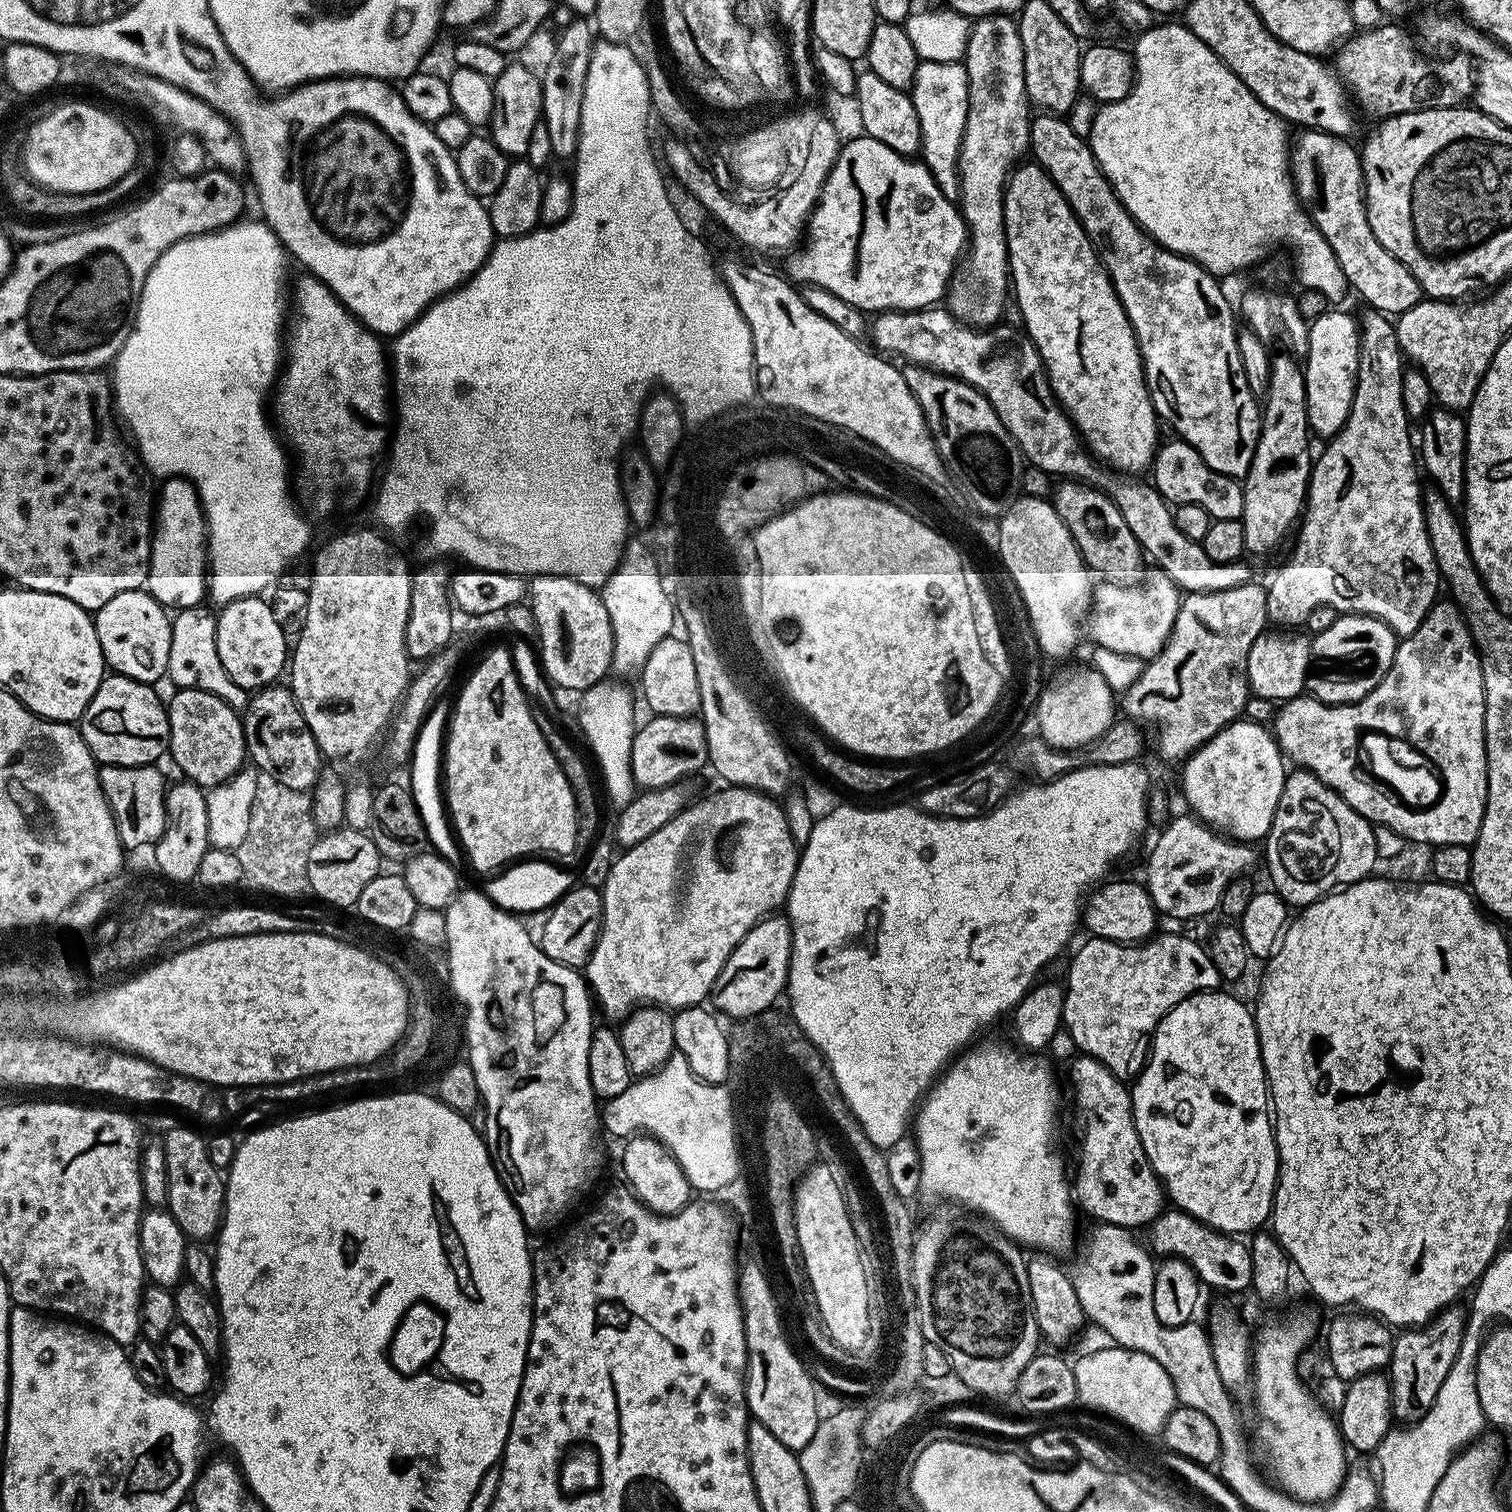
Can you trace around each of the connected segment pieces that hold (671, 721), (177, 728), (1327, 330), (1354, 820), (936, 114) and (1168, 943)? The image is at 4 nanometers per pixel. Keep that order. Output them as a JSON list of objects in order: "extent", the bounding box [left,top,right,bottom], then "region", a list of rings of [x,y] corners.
[{"extent":[631,715,708,788],"region":[[[653,715],[637,729],[631,744],[631,772],[637,787],[665,788],[708,764],[708,746],[703,721],[697,717]]]},{"extent":[167,688,246,790],"region":[[[181,688],[173,691],[172,701],[167,701],[168,710],[168,752],[172,760],[184,771],[183,775],[193,784],[199,784],[205,790],[217,788],[246,764],[244,746],[244,722],[241,713],[231,708],[222,698],[210,694],[206,690]]]},{"extent":[1302,310,1360,438],"region":[[[1329,310],[1309,323],[1308,361],[1304,360],[1302,367],[1308,399],[1308,422],[1317,437],[1331,438],[1342,430],[1354,398],[1359,354],[1360,326],[1355,315]]]},{"extent":[1266,770,1378,906],"region":[[[1292,770],[1285,775],[1282,798],[1278,798],[1276,816],[1272,819],[1272,828],[1269,830],[1266,837],[1266,845],[1267,844],[1268,876],[1272,879],[1272,884],[1270,884],[1271,891],[1277,892],[1277,894],[1284,899],[1285,904],[1289,906],[1313,904],[1314,901],[1320,899],[1321,896],[1327,896],[1329,892],[1339,889],[1341,886],[1356,884],[1360,880],[1369,879],[1369,877],[1373,875],[1378,859],[1376,855],[1376,828],[1373,827],[1366,817],[1358,815],[1333,788],[1326,786],[1313,772],[1306,772],[1303,770]]]},{"extent":[910,60,968,202],"region":[[[920,60],[910,89],[918,114],[922,162],[930,170],[938,190],[953,202],[960,199],[960,147],[968,117],[968,75],[963,63]]]},{"extent":[1063,936,1222,1082],"region":[[[1160,936],[1137,944],[1115,944],[1112,940],[1088,938],[1068,964],[1068,984],[1064,988],[1063,1031],[1080,1047],[1086,1056],[1093,1056],[1125,1082],[1135,1081],[1143,1070],[1150,1051],[1150,1041],[1158,1022],[1178,1002],[1196,992],[1211,992],[1221,987],[1222,981],[1214,962],[1210,962],[1207,947],[1188,936]]]}]

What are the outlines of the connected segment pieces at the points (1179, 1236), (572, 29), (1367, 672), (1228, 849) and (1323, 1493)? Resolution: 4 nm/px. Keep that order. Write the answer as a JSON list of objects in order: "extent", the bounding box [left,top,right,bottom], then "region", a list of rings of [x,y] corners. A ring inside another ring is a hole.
[{"extent":[1150,1210,1252,1292],"region":[[[1165,1210],[1150,1226],[1153,1253],[1164,1258],[1185,1260],[1196,1272],[1201,1285],[1221,1288],[1224,1292],[1248,1292],[1252,1286],[1252,1263],[1250,1247],[1243,1239],[1227,1232],[1217,1232],[1209,1224],[1202,1223],[1179,1210]]]},{"extent":[540,18,594,161],"region":[[[577,18],[570,26],[561,29],[556,38],[554,56],[540,76],[543,86],[542,122],[549,131],[552,155],[558,160],[569,161],[575,157],[577,138],[580,137],[582,97],[594,43],[593,27],[584,20],[587,19]]]},{"extent":[1307,614,1398,704],"region":[[[1351,614],[1337,615],[1330,626],[1326,626],[1321,632],[1315,633],[1311,637],[1312,654],[1318,661],[1320,660],[1349,660],[1356,664],[1361,660],[1364,665],[1357,670],[1353,676],[1316,676],[1313,675],[1307,681],[1307,695],[1314,697],[1323,704],[1356,704],[1374,686],[1382,682],[1382,678],[1390,670],[1394,662],[1398,637],[1386,622],[1382,622],[1373,616],[1353,616]]]},{"extent":[1146,815,1256,920],"region":[[[1173,815],[1161,831],[1148,856],[1146,887],[1157,913],[1176,920],[1192,920],[1195,916],[1215,913],[1229,884],[1241,879],[1256,864],[1255,847],[1237,842],[1213,830],[1195,815]]]},{"extent":[1252,1312,1350,1504],"region":[[[1292,1312],[1288,1316],[1288,1320],[1272,1320],[1269,1324],[1264,1324],[1260,1328],[1260,1333],[1254,1336],[1254,1351],[1252,1353],[1252,1371],[1254,1373],[1254,1400],[1256,1396],[1256,1436],[1260,1439],[1262,1447],[1268,1451],[1268,1464],[1272,1467],[1271,1479],[1275,1481],[1281,1492],[1288,1493],[1293,1499],[1297,1501],[1304,1501],[1306,1503],[1319,1504],[1323,1501],[1332,1499],[1336,1492],[1342,1486],[1344,1475],[1350,1471],[1350,1463],[1348,1464],[1349,1453],[1346,1451],[1346,1445],[1340,1436],[1340,1429],[1337,1421],[1319,1404],[1318,1401],[1312,1397],[1310,1389],[1304,1385],[1304,1380],[1300,1377],[1300,1372],[1296,1369],[1296,1363],[1300,1360],[1300,1355],[1304,1352],[1304,1347],[1311,1342],[1316,1336],[1316,1316],[1312,1312]]]}]

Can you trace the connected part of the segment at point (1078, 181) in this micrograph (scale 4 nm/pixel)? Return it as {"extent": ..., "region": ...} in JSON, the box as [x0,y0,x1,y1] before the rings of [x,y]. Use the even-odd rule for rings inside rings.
{"extent":[1030,114,1261,478],"region":[[[1040,114],[1040,117],[1035,117],[1032,120],[1032,139],[1030,141],[1030,152],[1035,163],[1039,164],[1048,177],[1058,186],[1058,190],[1062,190],[1062,194],[1066,198],[1066,202],[1074,210],[1074,214],[1078,218],[1078,222],[1086,230],[1086,234],[1092,239],[1092,244],[1095,246],[1100,258],[1100,263],[1108,277],[1112,280],[1114,290],[1118,294],[1118,298],[1122,302],[1122,306],[1126,310],[1126,314],[1132,323],[1132,329],[1136,335],[1136,341],[1140,347],[1140,357],[1144,360],[1144,377],[1148,383],[1148,393],[1152,399],[1152,405],[1156,411],[1157,417],[1165,425],[1169,424],[1173,428],[1175,435],[1181,440],[1185,440],[1190,446],[1194,446],[1194,450],[1198,450],[1198,454],[1215,470],[1227,476],[1235,476],[1244,478],[1248,473],[1248,468],[1251,465],[1251,460],[1254,458],[1255,446],[1259,440],[1261,426],[1261,409],[1258,407],[1257,397],[1253,396],[1250,386],[1246,386],[1246,374],[1242,370],[1242,358],[1238,354],[1238,316],[1234,311],[1234,304],[1224,297],[1224,292],[1220,289],[1221,281],[1212,273],[1197,264],[1195,260],[1188,259],[1187,256],[1179,256],[1176,252],[1166,250],[1160,244],[1156,243],[1152,237],[1143,232],[1134,222],[1134,218],[1126,210],[1126,206],[1122,206],[1122,202],[1117,198],[1116,193],[1112,191],[1112,184],[1104,176],[1104,172],[1100,169],[1100,163],[1094,158],[1092,153],[1092,145],[1087,139],[1079,137],[1078,134],[1068,125],[1067,119],[1060,114]]]}

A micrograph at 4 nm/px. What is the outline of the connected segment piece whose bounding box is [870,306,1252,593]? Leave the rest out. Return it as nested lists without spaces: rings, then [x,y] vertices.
[[[933,306],[914,312],[881,312],[873,315],[870,320],[870,340],[872,336],[871,343],[881,353],[901,356],[908,364],[931,368],[943,376],[953,376],[977,388],[992,403],[1002,426],[1006,426],[1014,437],[1031,467],[1046,470],[1056,478],[1071,478],[1091,484],[1106,493],[1116,503],[1118,510],[1122,510],[1126,526],[1130,526],[1145,555],[1151,561],[1153,559],[1152,562],[1170,576],[1181,591],[1217,592],[1251,583],[1252,576],[1245,561],[1215,563],[1205,554],[1201,541],[1186,538],[1186,534],[1178,530],[1173,509],[1156,487],[1148,482],[1143,484],[1140,478],[1129,478],[1101,466],[1096,457],[1086,451],[1076,425],[1069,420],[1068,413],[1061,408],[1052,392],[1038,350],[1023,331],[1015,332],[1012,328],[1004,327],[993,326],[981,330],[957,320],[947,307]]]

